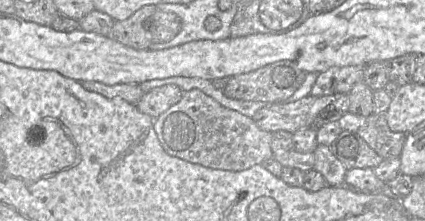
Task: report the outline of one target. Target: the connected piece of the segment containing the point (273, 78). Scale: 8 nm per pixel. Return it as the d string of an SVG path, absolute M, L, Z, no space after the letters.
M281 60L228 78L222 92L226 97L236 100L291 102L289 98L304 82L306 74L295 63Z

